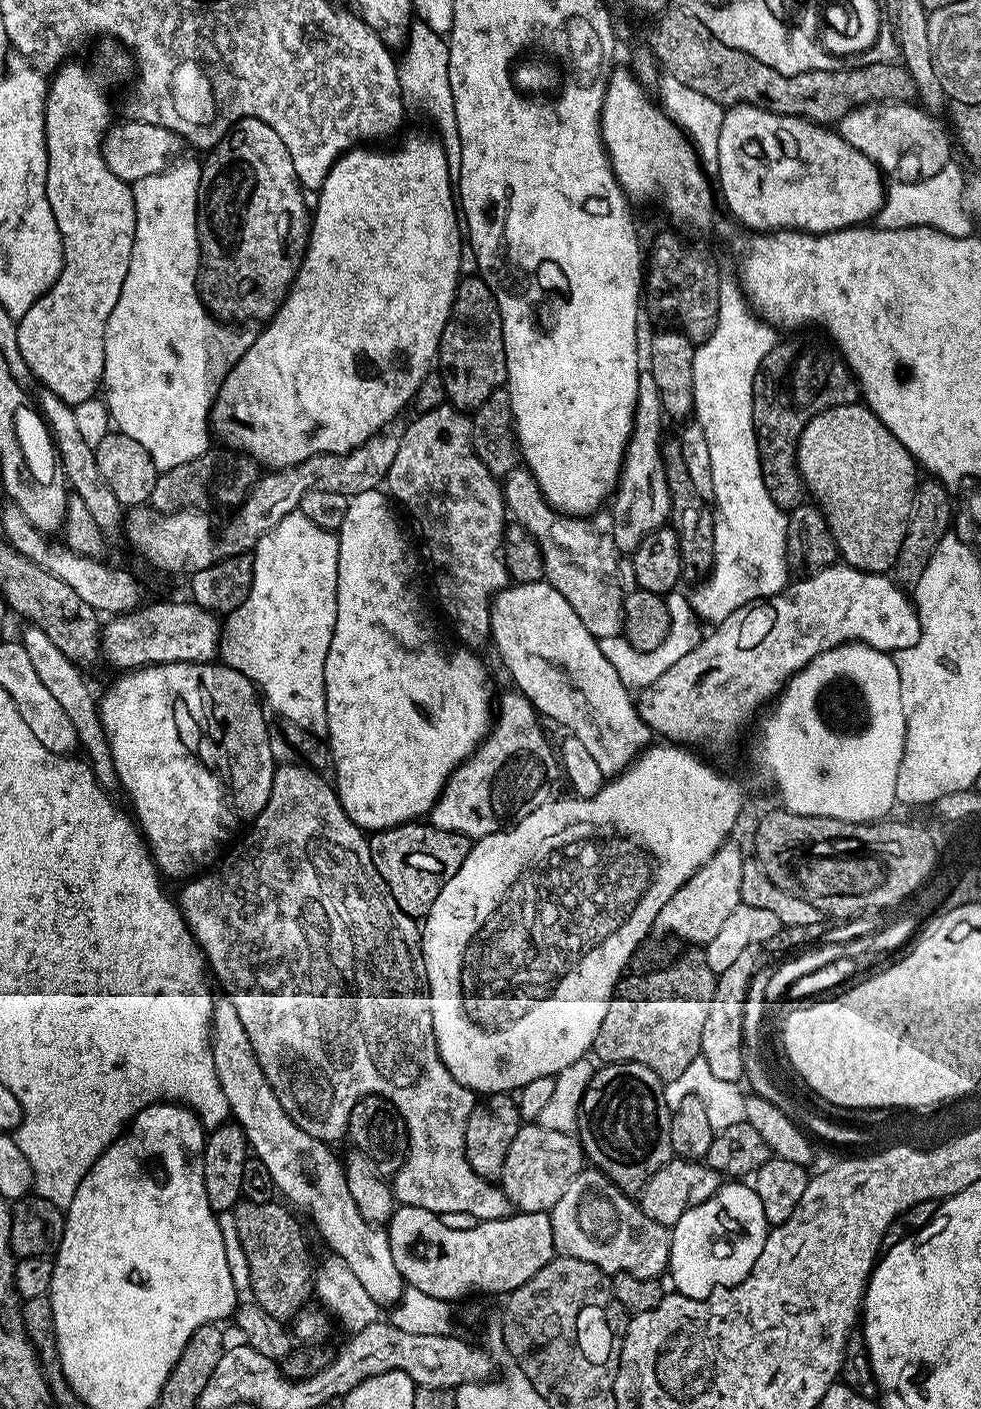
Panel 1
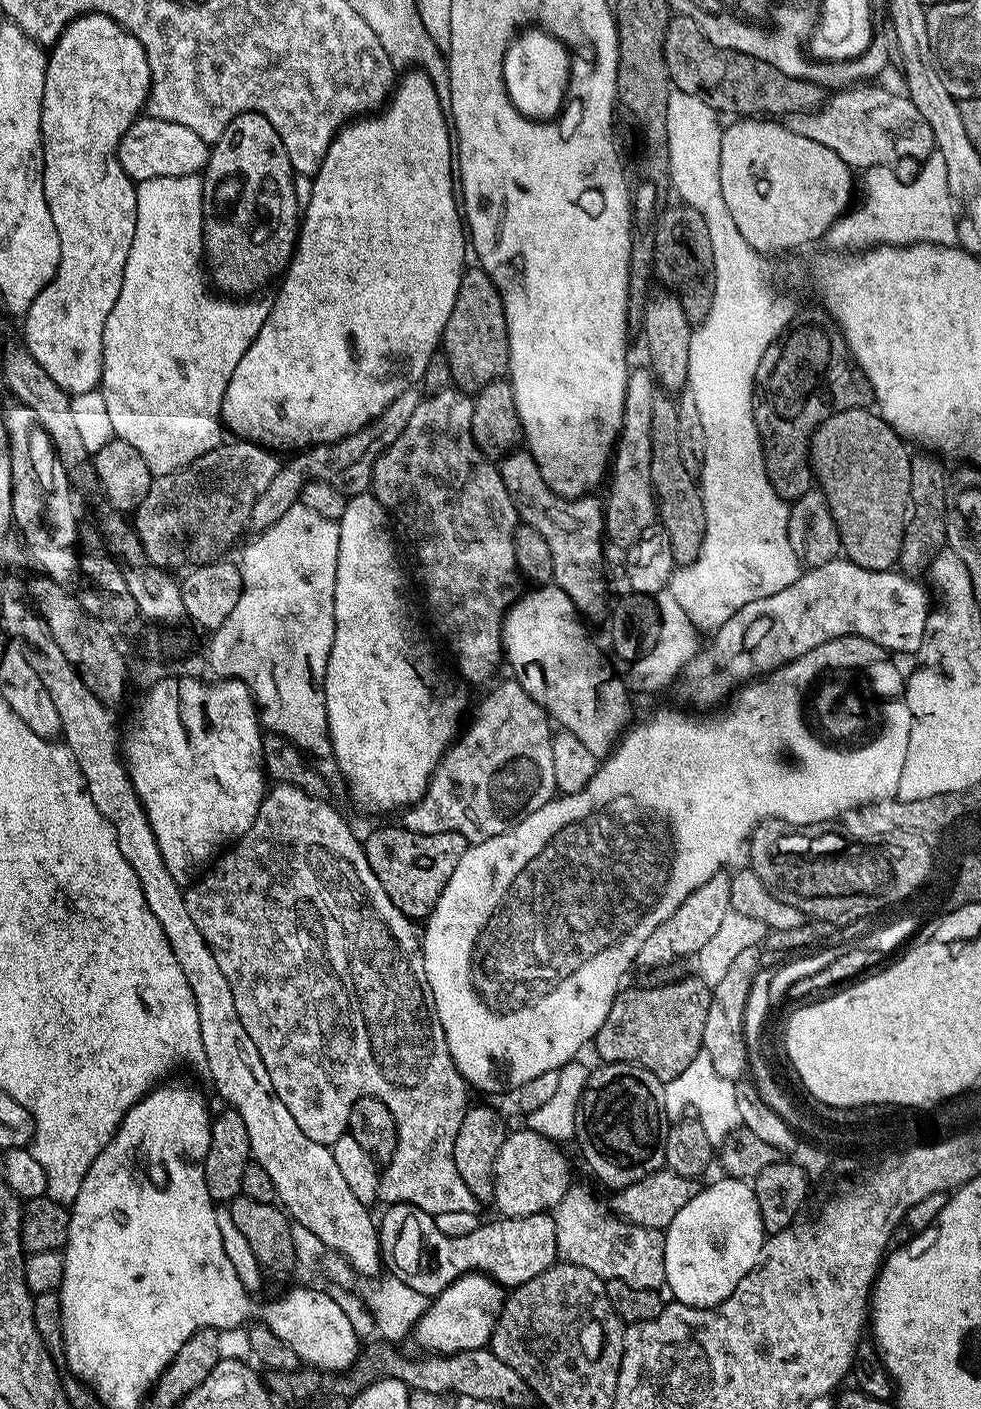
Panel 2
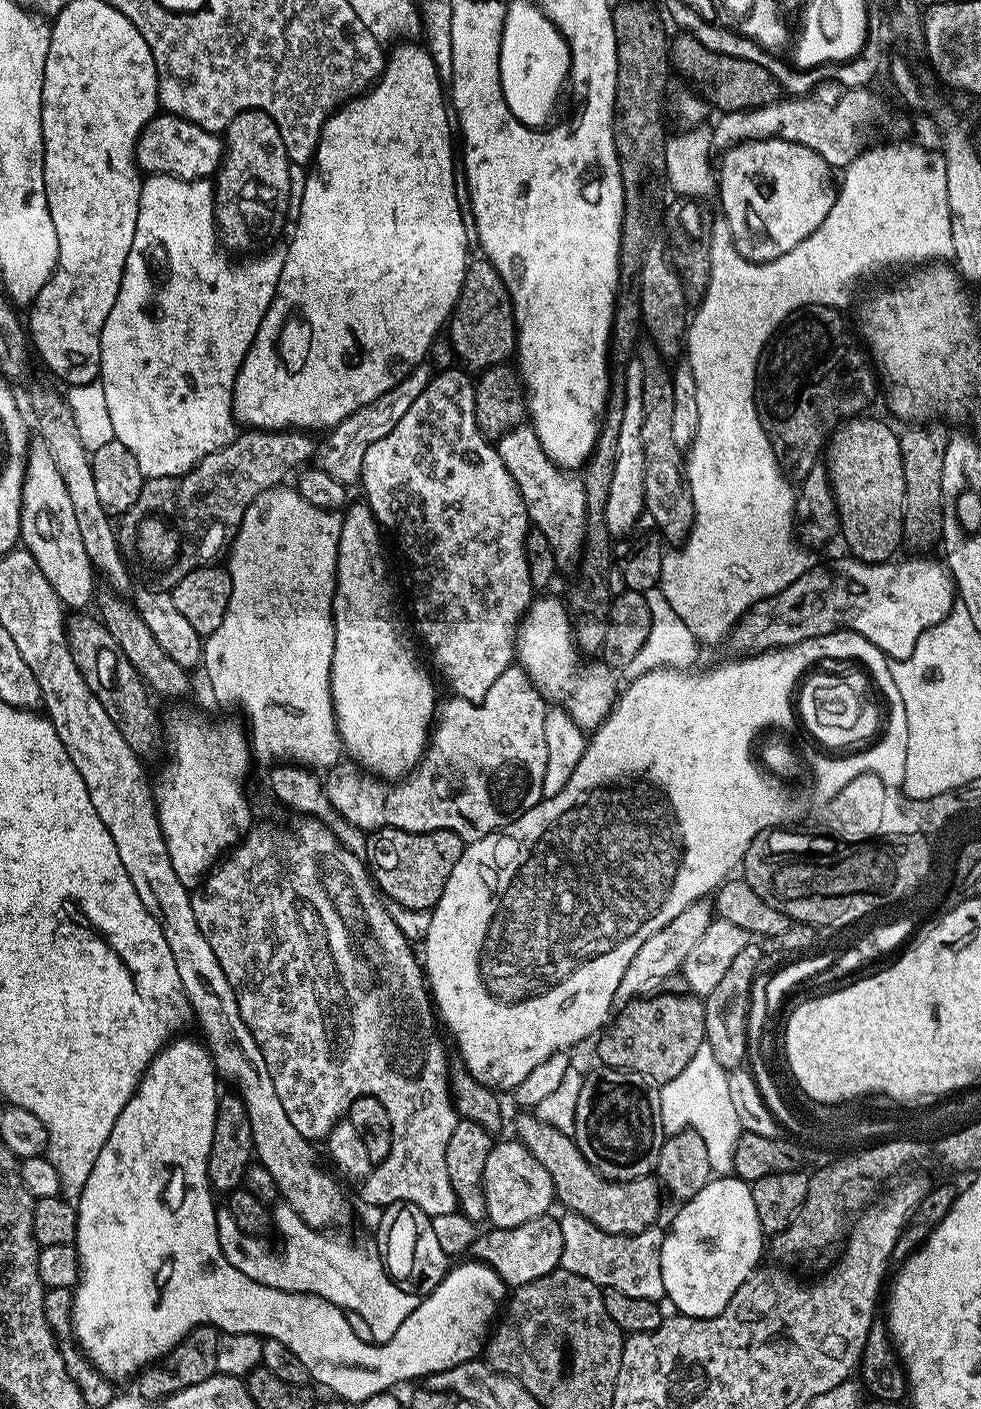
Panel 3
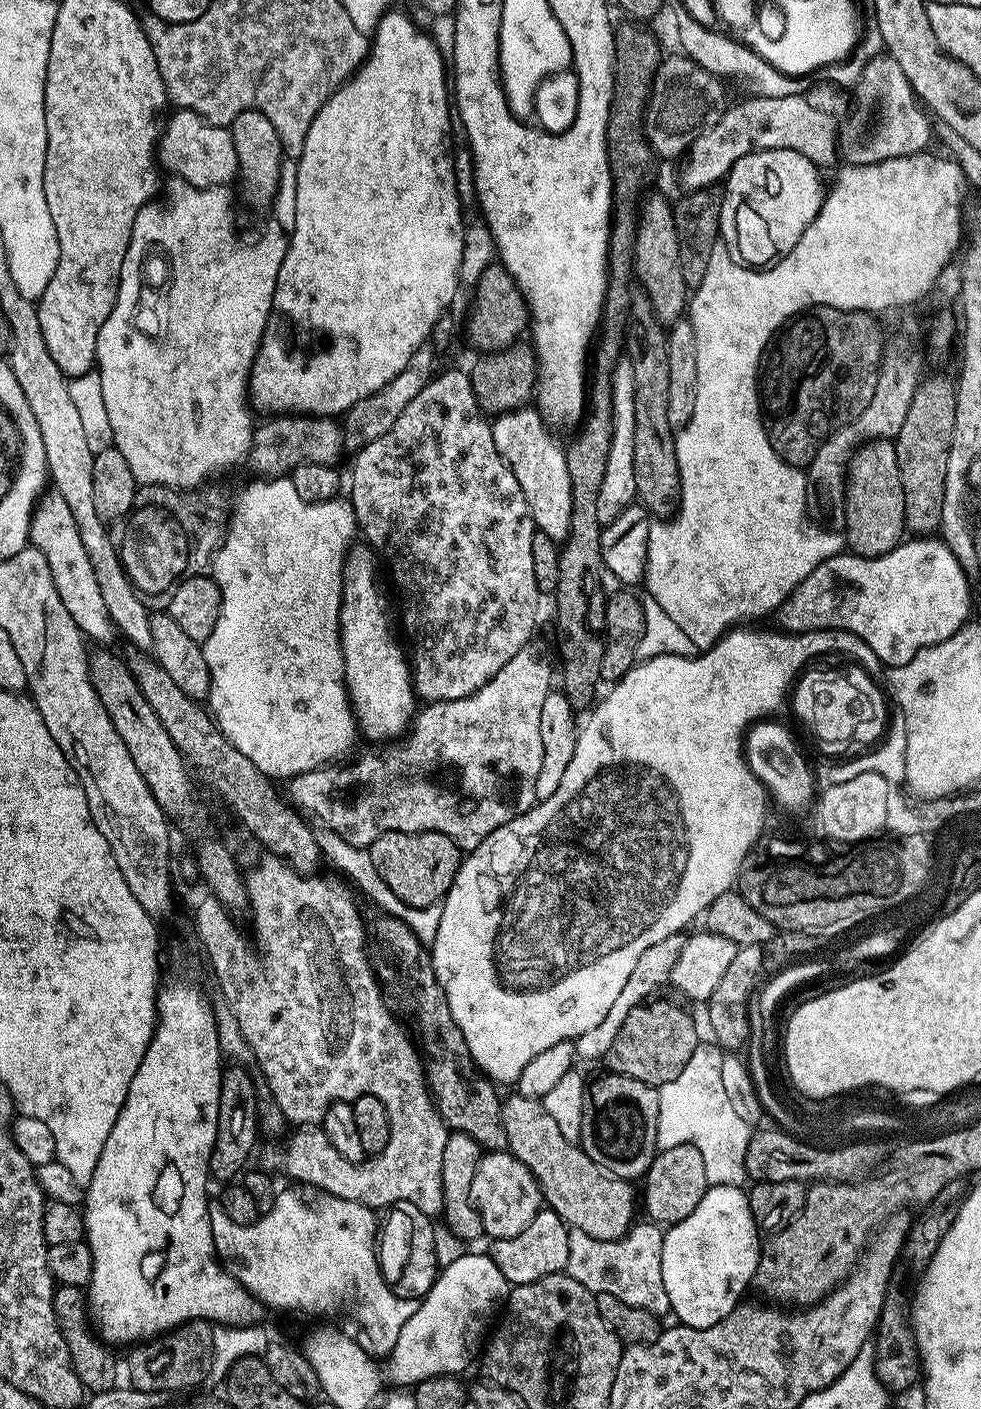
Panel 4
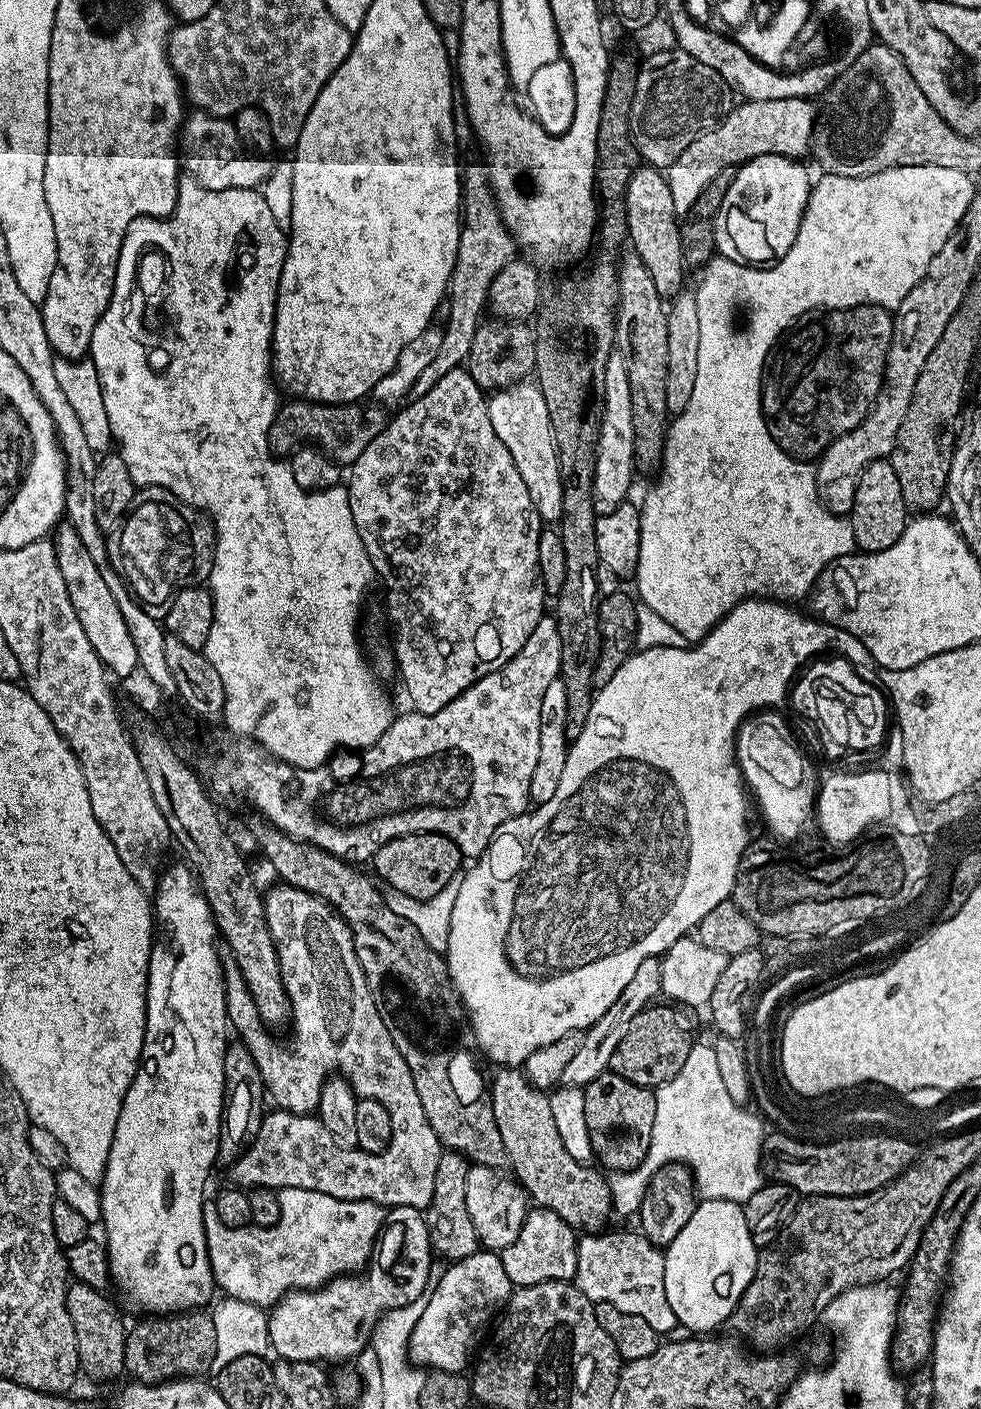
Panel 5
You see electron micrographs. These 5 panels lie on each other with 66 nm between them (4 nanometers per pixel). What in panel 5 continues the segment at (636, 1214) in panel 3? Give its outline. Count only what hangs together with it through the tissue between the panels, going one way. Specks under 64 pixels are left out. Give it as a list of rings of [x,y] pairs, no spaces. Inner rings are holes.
[[[504,1066],[496,1077],[490,1080],[490,1095],[494,1122],[498,1122],[498,1131],[502,1134],[502,1146],[506,1146],[507,1163],[512,1164],[511,1175],[528,1193],[531,1203],[541,1208],[549,1208],[558,1218],[584,1234],[596,1234],[605,1227],[608,1215],[613,1215],[612,1195],[607,1179],[599,1176],[587,1163],[570,1158],[566,1146],[562,1146],[562,1137],[558,1135],[558,1126],[554,1126],[554,1113],[550,1111],[549,1093],[535,1088],[516,1066]]]

